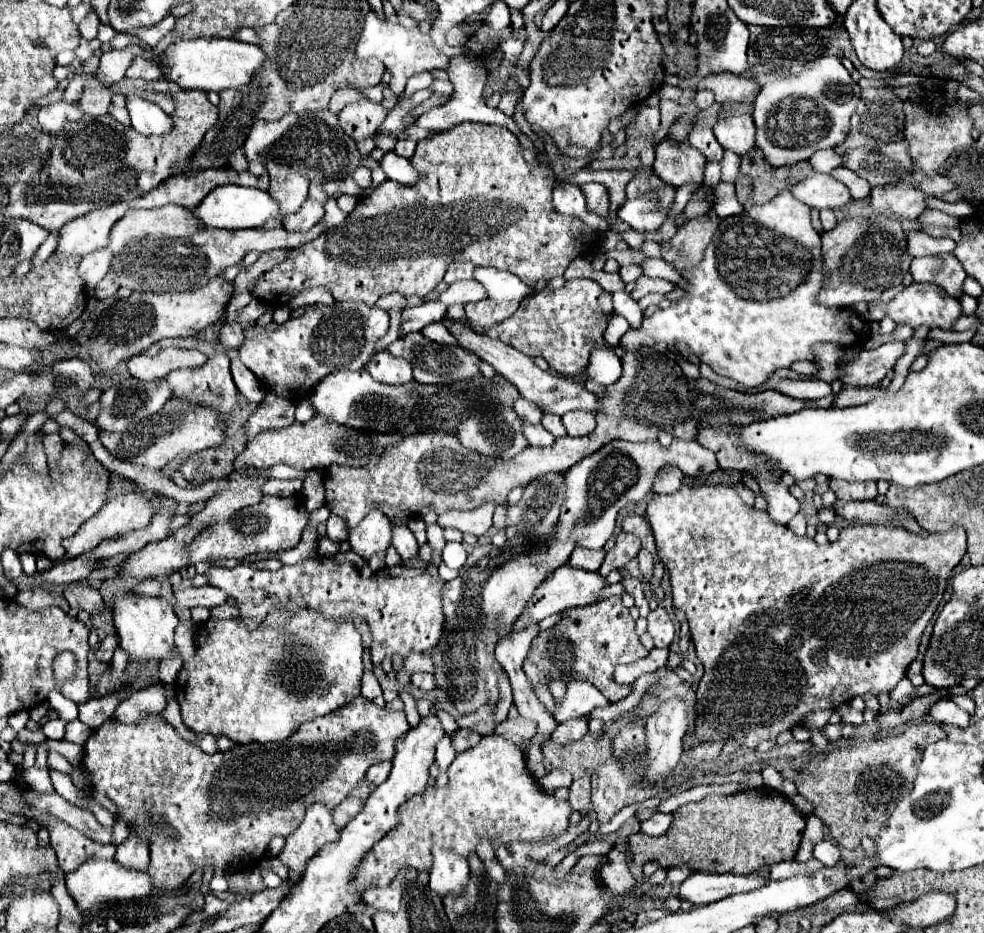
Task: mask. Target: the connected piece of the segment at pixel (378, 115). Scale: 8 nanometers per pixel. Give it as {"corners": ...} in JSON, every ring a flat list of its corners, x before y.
{"corners":[[361,99,353,105,347,105,339,113,339,125,351,139,365,141,367,137,373,137,377,133,385,117,387,117,387,109,381,103]]}

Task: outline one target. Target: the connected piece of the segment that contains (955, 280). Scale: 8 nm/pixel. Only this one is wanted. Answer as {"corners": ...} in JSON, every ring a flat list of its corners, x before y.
{"corners":[[953,253,929,255,915,259,911,263,911,273,915,283,939,283,949,295,961,297,963,293,963,279,967,277,963,265]]}

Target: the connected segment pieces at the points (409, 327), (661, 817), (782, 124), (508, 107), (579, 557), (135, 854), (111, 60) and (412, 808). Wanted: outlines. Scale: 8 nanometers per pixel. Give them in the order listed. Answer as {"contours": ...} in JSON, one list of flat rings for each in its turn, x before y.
{"contours":[[[425,301,417,307,405,307,401,311,401,331,421,331,425,325,441,321,445,317,447,309,439,301]],[[653,813,647,821,641,823,641,831,657,837,667,833,667,829,671,827,671,821,673,821,673,813]],[[825,55,809,63,799,75,763,85,755,99,753,119,757,125,757,147,773,167,809,159,815,151,837,147,849,133,849,119,861,99,861,87,851,79,843,63]],[[509,91,509,93,505,93,505,95,501,97,499,109,501,109,505,115,513,115,517,101,519,101,519,93,517,93,517,91]],[[575,547,575,551,569,557,569,565,573,567,581,567,585,571,597,571,603,563,605,551,593,551,593,549,585,549,585,547]],[[129,837,117,847,117,853,113,857,117,863,121,863,127,869,135,871,147,871,149,865,149,847,145,841,137,837]],[[127,47,123,51,109,51,109,53,103,53,101,57,101,65,99,65,99,71,97,71,97,77,101,81,105,81,107,85,111,83,117,83,119,79,125,77,125,71,127,67,131,65,133,61,133,47]],[[497,735,483,737,479,741,479,745,475,745,469,751,459,753,453,759,453,763,449,765,447,775,449,775,449,783,445,789,437,789,437,787,429,785,425,791,421,791,419,795,413,795,413,799,409,799,407,803,401,805,397,827,393,831,389,831,389,835,385,835,385,839,377,841,373,845,373,851,369,851,369,855,365,855,365,859,361,861,361,867,357,867,353,885,357,887,359,895,363,895,363,891,369,887,387,887,401,869,431,871,431,867,433,867,431,847,433,845,445,847,445,849,455,851,457,855,469,859,471,855,475,855,475,849,481,839,489,839,493,847,505,845,511,841,535,843,535,841,543,841,543,839,555,839,569,825,569,815,571,815,569,803,559,801,549,793,543,793,525,767,523,751,517,745,505,741,503,737,497,737]]]}

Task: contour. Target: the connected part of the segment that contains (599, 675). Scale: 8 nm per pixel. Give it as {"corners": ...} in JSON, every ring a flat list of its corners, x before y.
{"corners":[[609,597,609,599,597,601,593,605,567,609,567,611,561,613,561,619,551,629,539,631,539,635,531,643,529,655,523,663,523,671,525,671,525,667,557,667,557,679,589,681,600,689,609,701,619,701,619,699,625,699,631,693,631,687,617,684,613,679,613,669,619,663,633,663,637,659,643,659,647,653,649,651,639,643,639,635,635,633,635,619,629,615,629,609,623,607,621,597]]}

